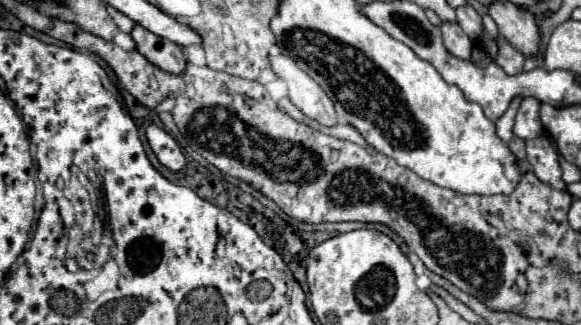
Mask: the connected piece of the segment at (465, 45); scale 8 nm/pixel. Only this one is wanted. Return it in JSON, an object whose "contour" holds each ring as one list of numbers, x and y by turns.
{"contour":[[442,23,442,37,446,49,458,57,458,59,470,59,472,55,472,41,462,33,462,29,456,23]]}

